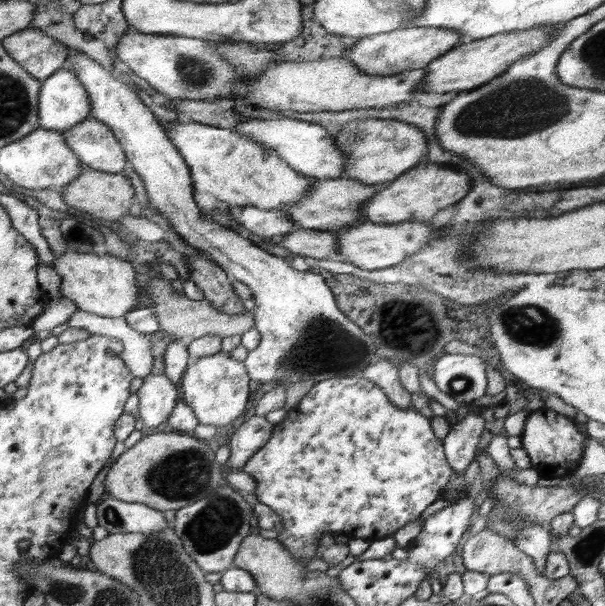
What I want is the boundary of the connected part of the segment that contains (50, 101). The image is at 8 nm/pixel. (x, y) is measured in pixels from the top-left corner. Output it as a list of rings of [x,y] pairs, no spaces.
[[[70,67],[56,70],[43,80],[39,95],[39,123],[42,129],[59,133],[90,117],[92,103],[84,83]]]

